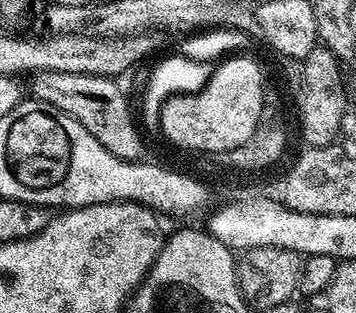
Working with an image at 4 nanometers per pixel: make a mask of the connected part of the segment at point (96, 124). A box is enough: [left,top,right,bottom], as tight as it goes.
[32,70,144,162]

